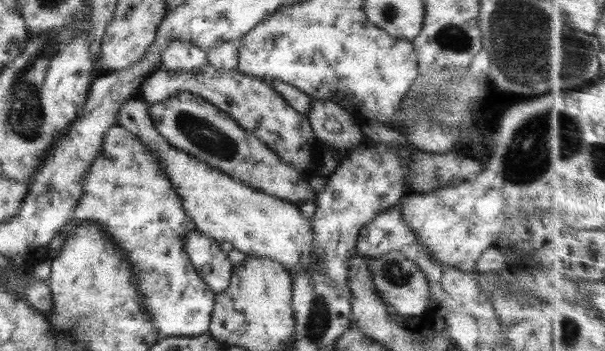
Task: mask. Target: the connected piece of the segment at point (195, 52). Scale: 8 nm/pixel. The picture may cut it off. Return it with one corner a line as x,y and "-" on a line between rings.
175,39
163,47
160,67
168,71
191,71
207,63
206,52
187,41

